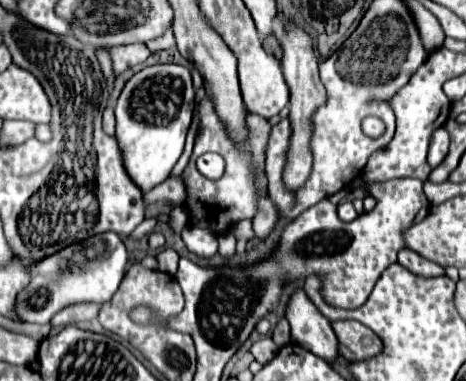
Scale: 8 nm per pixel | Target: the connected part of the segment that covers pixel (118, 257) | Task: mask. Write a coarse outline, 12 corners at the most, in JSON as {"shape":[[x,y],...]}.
{"shape":[[116,233],[32,267],[16,317],[48,323],[74,303],[106,303],[128,253]]}

